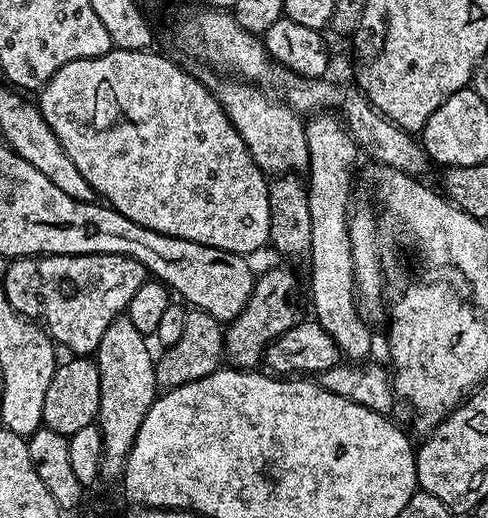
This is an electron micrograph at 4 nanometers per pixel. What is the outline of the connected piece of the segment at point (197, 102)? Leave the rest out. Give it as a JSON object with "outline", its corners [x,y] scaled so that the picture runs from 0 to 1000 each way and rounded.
{"outline":[[[232,95],[219,98],[209,110],[191,114],[162,114],[143,118],[102,149],[102,156],[78,178],[78,205],[86,226],[94,226],[94,241],[111,249],[111,264],[127,272],[127,288],[160,319],[160,334],[176,342],[191,371],[219,398],[232,400],[250,419],[266,419],[283,434],[299,442],[316,442],[334,454],[365,458],[381,465],[398,465],[414,473],[430,473],[439,481],[469,485],[482,492],[514,494],[514,485],[531,477],[547,479],[553,469],[553,380],[549,378],[551,347],[543,332],[512,303],[488,249],[471,234],[471,226],[455,210],[455,203],[443,193],[441,181],[426,176],[385,137],[375,137],[352,114],[326,106],[320,95],[299,98],[268,98],[266,95]]]}

